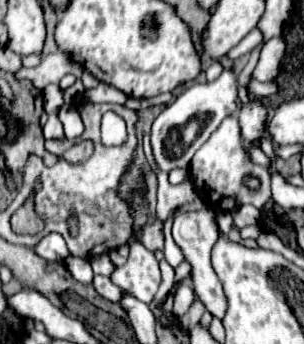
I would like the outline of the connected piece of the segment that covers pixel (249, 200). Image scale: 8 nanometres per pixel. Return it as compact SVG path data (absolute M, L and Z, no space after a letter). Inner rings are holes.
M237 114L227 116L219 124L219 128L209 136L209 140L195 152L195 156L189 164L189 176L191 176L191 182L195 184L199 196L207 202L207 206L211 206L215 210L231 212L235 206L241 206L241 204L253 204L255 208L261 208L271 198L269 172L263 166L255 166L247 158L247 150L243 148L243 142L241 142ZM245 176L259 178L259 188L251 190L249 186L245 186L243 184Z

